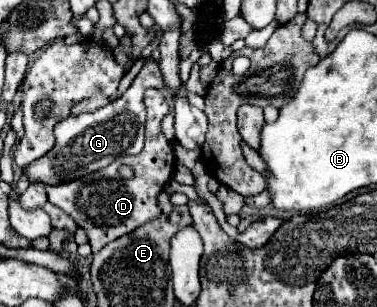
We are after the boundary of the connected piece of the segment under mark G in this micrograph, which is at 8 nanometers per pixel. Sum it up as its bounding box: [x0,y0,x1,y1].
[23,59,165,183]

